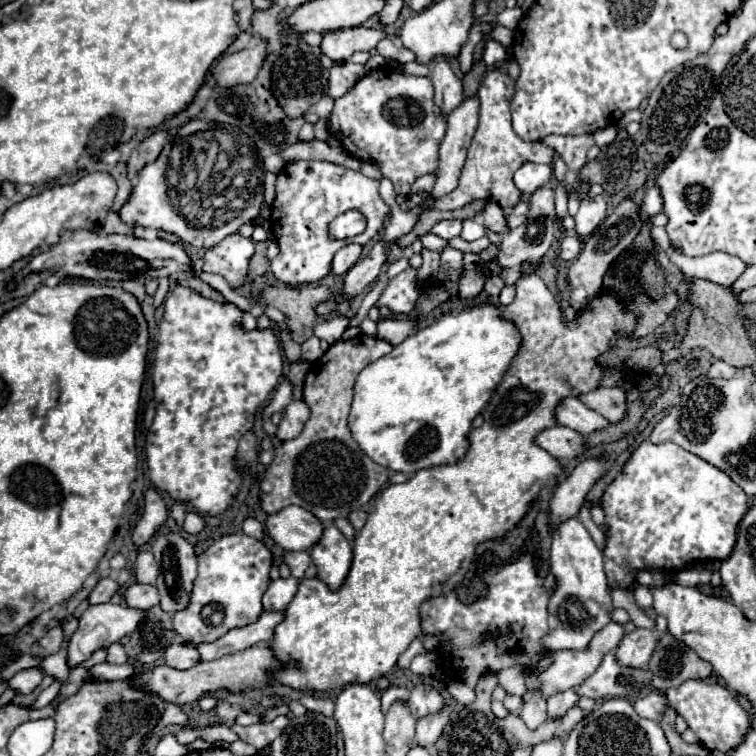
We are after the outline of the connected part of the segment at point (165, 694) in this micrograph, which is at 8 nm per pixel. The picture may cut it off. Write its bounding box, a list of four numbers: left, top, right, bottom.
[130,646,280,704]

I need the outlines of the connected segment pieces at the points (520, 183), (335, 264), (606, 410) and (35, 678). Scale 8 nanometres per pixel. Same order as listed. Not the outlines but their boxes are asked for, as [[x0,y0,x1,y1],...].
[[514,162,552,194],[330,244,362,274],[578,388,626,422],[8,668,42,694]]

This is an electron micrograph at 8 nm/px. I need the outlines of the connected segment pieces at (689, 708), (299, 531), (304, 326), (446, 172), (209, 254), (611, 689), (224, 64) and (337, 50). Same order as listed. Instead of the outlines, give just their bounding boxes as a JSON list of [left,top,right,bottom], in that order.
[[666,680,750,752],[264,506,322,552],[258,286,334,344],[432,96,480,196],[204,234,254,288],[576,652,648,698],[210,40,264,88],[320,28,386,62]]

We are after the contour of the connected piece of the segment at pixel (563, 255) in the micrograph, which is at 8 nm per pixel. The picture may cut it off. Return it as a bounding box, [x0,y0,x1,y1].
[560,234,582,260]

